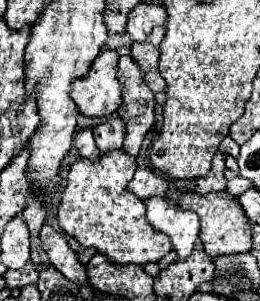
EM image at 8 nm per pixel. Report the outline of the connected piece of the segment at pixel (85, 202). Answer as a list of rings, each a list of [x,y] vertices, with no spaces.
[[[115,149],[111,153],[101,155],[97,163],[79,159],[71,165],[67,175],[67,187],[63,189],[63,197],[57,209],[57,221],[65,235],[75,237],[83,247],[95,247],[99,253],[103,253],[107,259],[111,259],[115,265],[147,265],[161,261],[171,251],[171,241],[167,235],[153,229],[145,219],[145,203],[127,191],[127,183],[131,181],[135,173],[135,159],[131,159],[123,149]]]

